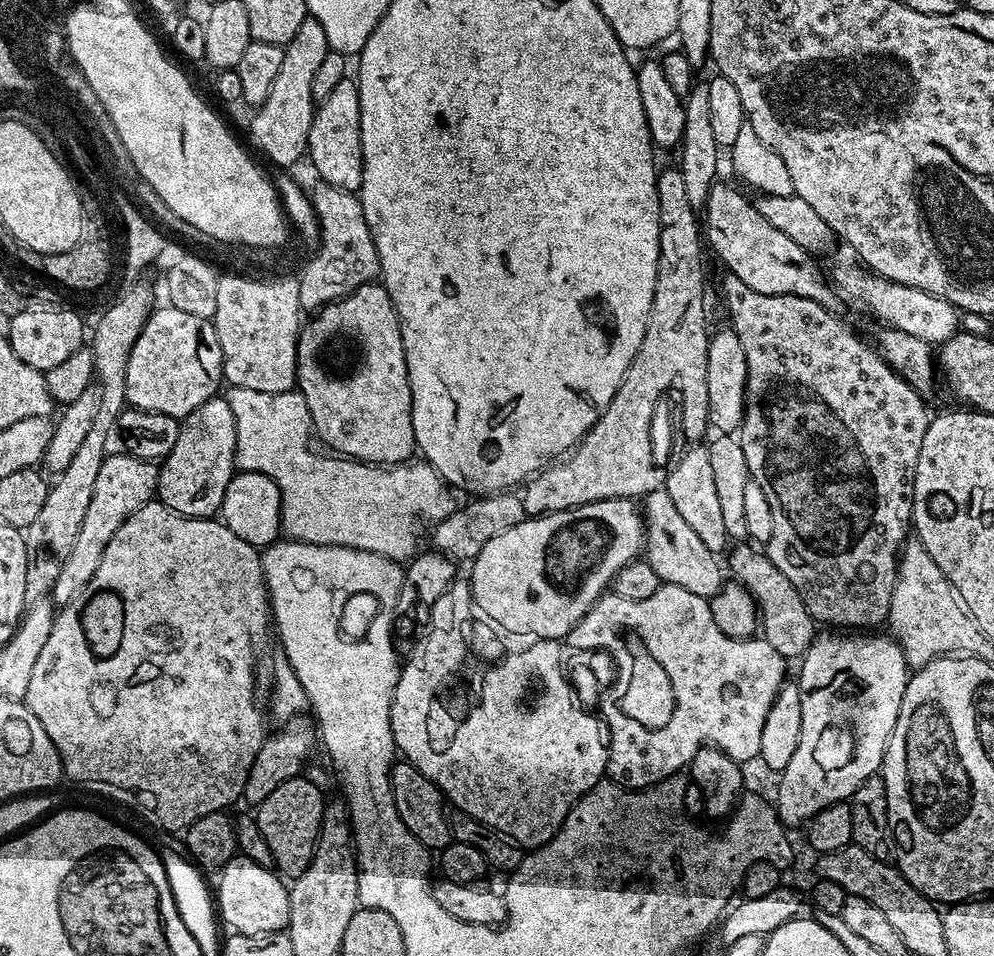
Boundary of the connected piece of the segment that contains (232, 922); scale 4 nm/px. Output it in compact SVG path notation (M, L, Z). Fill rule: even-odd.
M237 854L232 857L229 864L219 869L218 876L220 876L220 889L216 888L214 892L218 916L221 921L224 919L232 927L233 933L253 936L287 929L290 918L289 885L272 868L263 868L250 857Z

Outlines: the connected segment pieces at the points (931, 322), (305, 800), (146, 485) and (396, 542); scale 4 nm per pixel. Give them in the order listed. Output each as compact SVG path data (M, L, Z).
M851 263L838 265L832 276L830 272L831 283L841 297L849 296L854 303L873 312L881 320L881 325L902 330L902 334L914 334L914 338L922 338L922 342L933 346L945 344L951 336L961 331L961 313L949 300L926 294L922 290L914 290L910 286L902 286L865 270L859 263Z
M304 779L282 782L282 786L278 786L278 790L274 790L270 798L266 798L266 802L258 805L255 813L262 838L266 838L266 846L270 846L273 865L288 878L302 875L311 861L326 805L326 798L320 793L319 786L312 780Z
M123 450L117 452L117 456L105 455L102 470L98 470L98 478L94 481L94 495L90 497L86 518L82 518L82 530L78 530L78 538L74 541L74 550L70 550L66 563L62 565L62 570L58 574L58 582L54 582L52 587L50 599L53 605L69 604L80 593L82 586L86 586L86 582L90 582L90 578L94 578L94 570L98 570L98 565L102 562L102 554L106 554L106 546L110 542L110 538L114 538L118 526L122 526L122 522L126 522L126 518L130 518L130 514L134 514L134 510L138 510L156 496L159 467L151 460L140 460L137 456L129 456Z
M229 387L227 391L230 410L234 410L237 469L266 474L266 478L276 483L280 491L280 527L285 537L307 544L357 548L404 562L417 551L416 531L420 528L420 520L427 526L435 526L456 511L458 504L452 501L453 489L445 484L444 479L427 462L381 466L363 464L361 460L349 460L324 450L315 452L312 449L314 429L310 410L299 390L266 394L262 390Z

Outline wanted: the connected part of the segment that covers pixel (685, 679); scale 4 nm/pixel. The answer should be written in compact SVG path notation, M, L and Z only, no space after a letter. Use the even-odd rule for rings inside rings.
M661 583L658 590L654 590L654 594L650 594L650 598L642 598L641 600L631 600L630 598L622 598L615 594L605 594L596 601L589 612L578 621L566 637L566 644L572 648L604 648L604 652L611 654L616 648L628 648L628 644L624 644L624 624L628 628L636 628L636 632L640 632L640 636L644 636L644 644L648 644L648 648L652 648L652 656L656 656L656 660L660 660L660 664L664 664L664 668L668 668L668 676L672 676L670 687L676 688L676 716L672 716L672 724L656 724L656 700L652 697L656 692L656 688L646 688L643 695L647 697L646 706L644 708L624 708L624 699L640 700L642 694L637 688L631 688L627 693L624 687L628 685L628 660L625 656L619 656L614 661L615 667L618 669L616 676L616 684L607 685L606 694L601 695L598 701L598 712L606 721L606 731L608 734L608 770L606 773L607 779L611 783L625 789L625 790L648 790L653 786L659 785L661 782L672 778L675 772L680 772L689 767L694 758L694 754L698 749L705 746L714 746L718 750L722 750L730 758L747 762L748 759L757 755L760 739L762 738L762 722L766 722L766 714L770 714L770 706L774 702L774 698L778 694L778 690L786 683L786 676L784 676L784 664L786 664L786 657L778 654L778 650L774 650L774 646L770 646L770 642L766 642L763 638L741 638L738 636L727 636L722 634L722 630L718 630L718 622L714 622L712 617L712 605L707 599L698 594L690 594L690 590L682 590L682 586L674 586L673 584Z

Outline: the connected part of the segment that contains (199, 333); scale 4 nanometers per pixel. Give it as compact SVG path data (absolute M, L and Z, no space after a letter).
M171 306L163 307L157 307L148 317L142 334L138 334L134 342L134 350L130 350L130 362L126 362L124 398L131 407L141 408L144 412L157 412L183 418L198 410L202 402L206 402L221 391L220 384L225 383L222 346L218 342L218 334L211 320L186 314L186 310L178 310Z

